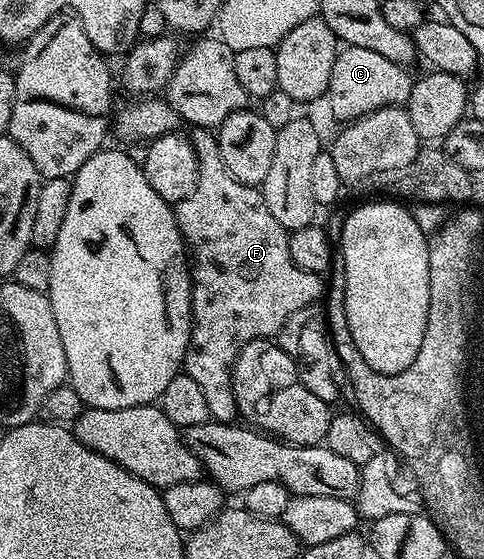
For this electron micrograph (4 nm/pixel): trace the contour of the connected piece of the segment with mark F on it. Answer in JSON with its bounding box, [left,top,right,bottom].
[175,129,327,423]

